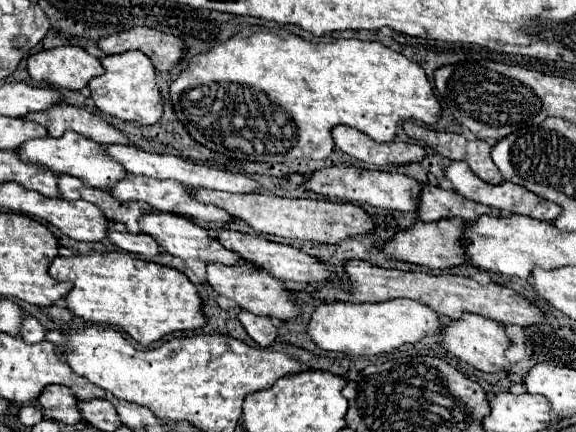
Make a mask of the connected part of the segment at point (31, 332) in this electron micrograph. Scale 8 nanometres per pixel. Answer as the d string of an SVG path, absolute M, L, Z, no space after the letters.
M24 315L22 317L22 327L20 327L20 337L24 339L24 343L34 345L38 341L42 341L46 335L46 329L38 323L38 319L34 319L32 315Z

